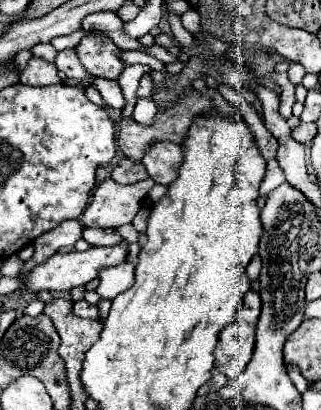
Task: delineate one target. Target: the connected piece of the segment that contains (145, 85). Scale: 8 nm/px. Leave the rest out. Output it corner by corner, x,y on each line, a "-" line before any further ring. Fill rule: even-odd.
145,74
139,82
139,88
137,88
137,98
149,98
153,100
153,92
155,92
155,82
149,74

